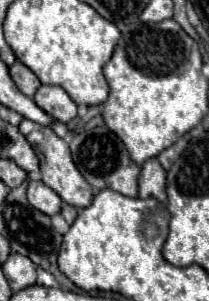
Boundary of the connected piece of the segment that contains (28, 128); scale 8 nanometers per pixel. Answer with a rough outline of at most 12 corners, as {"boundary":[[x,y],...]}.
{"boundary":[[22,119],[36,147],[42,181],[68,205],[88,207],[94,189],[76,169],[66,141]]}

